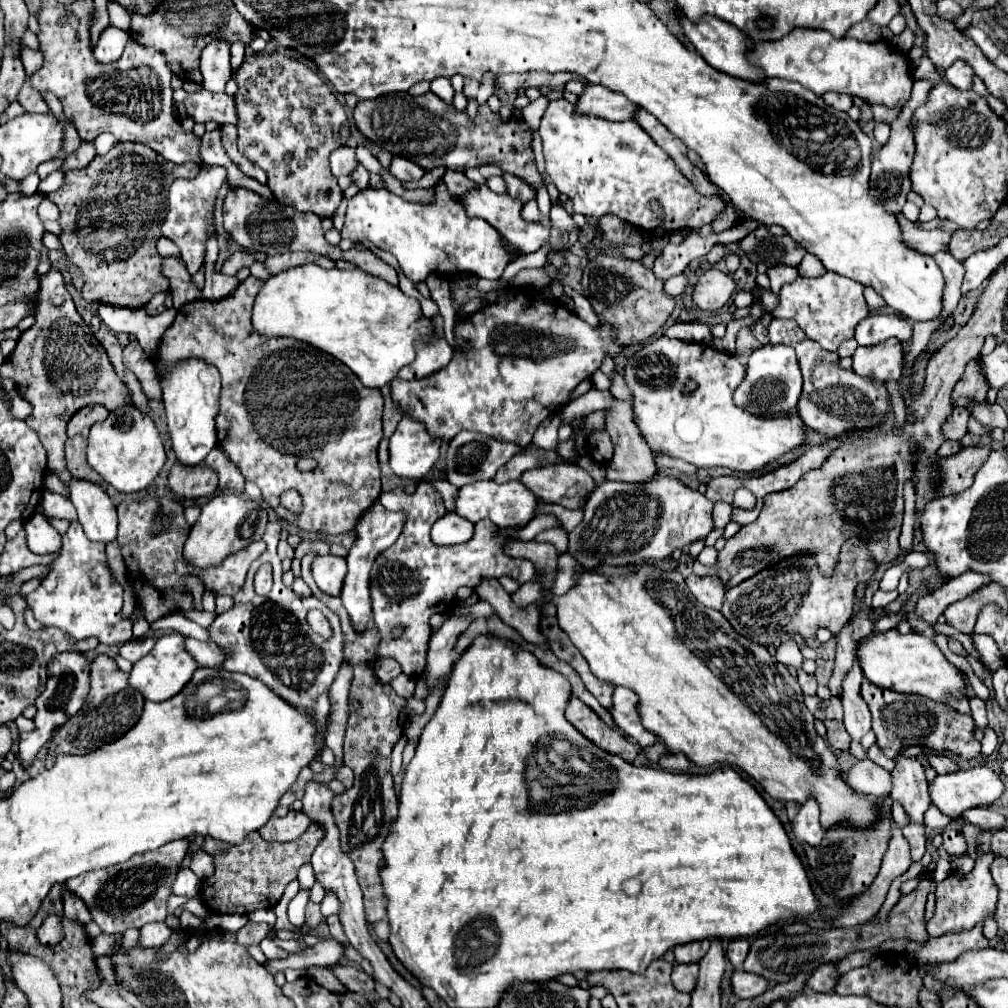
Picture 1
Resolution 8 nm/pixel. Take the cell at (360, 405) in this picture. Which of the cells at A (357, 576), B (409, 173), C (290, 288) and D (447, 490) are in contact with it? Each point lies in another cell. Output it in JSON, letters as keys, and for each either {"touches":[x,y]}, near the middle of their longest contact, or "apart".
{"A":{"touches":[364,514]},"B":"apart","C":{"touches":[308,343]},"D":"apart"}

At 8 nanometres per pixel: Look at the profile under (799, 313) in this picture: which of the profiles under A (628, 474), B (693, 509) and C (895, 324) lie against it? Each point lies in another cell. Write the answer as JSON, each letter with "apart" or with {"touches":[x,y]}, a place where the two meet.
{"A":"apart","B":"apart","C":{"touches":[858,324]}}

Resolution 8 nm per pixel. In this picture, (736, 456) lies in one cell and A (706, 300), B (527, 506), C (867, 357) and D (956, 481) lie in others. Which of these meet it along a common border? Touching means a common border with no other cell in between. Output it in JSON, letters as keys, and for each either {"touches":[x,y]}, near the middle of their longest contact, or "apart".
{"A":"apart","B":"apart","C":"apart","D":"apart"}

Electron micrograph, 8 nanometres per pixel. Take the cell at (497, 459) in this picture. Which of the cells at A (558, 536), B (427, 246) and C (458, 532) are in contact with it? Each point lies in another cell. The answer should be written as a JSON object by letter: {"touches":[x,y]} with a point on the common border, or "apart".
{"A":"apart","B":"apart","C":"apart"}

